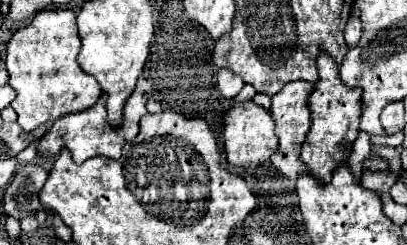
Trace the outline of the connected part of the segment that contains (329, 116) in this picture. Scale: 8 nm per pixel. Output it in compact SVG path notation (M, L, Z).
M321 53L317 59L319 67L319 81L315 85L315 91L309 97L309 109L311 109L311 129L307 133L307 139L301 147L301 161L309 167L309 173L317 177L319 183L329 183L333 171L345 163L345 159L351 153L351 145L359 135L359 117L361 117L361 89L351 89L341 83L339 79L339 67L337 63Z

